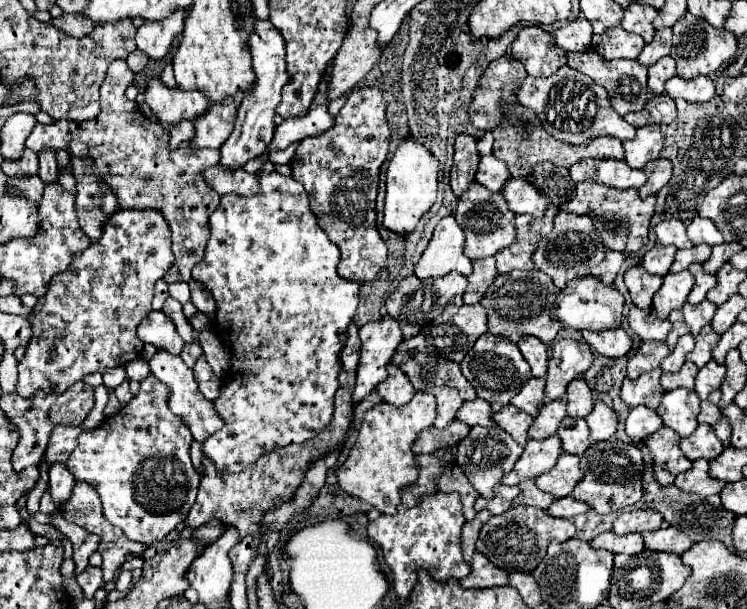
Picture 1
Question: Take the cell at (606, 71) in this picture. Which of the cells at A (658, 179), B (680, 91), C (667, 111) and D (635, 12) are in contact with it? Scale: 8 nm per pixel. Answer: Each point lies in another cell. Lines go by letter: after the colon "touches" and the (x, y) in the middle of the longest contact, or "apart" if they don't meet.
A: apart
B: apart
C: touches (636, 111)
D: apart

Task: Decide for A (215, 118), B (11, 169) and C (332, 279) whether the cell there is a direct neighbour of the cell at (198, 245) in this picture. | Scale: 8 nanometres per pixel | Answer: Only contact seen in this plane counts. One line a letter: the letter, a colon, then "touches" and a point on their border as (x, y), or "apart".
A: touches (201, 148)
B: touches (31, 150)
C: touches (207, 240)

